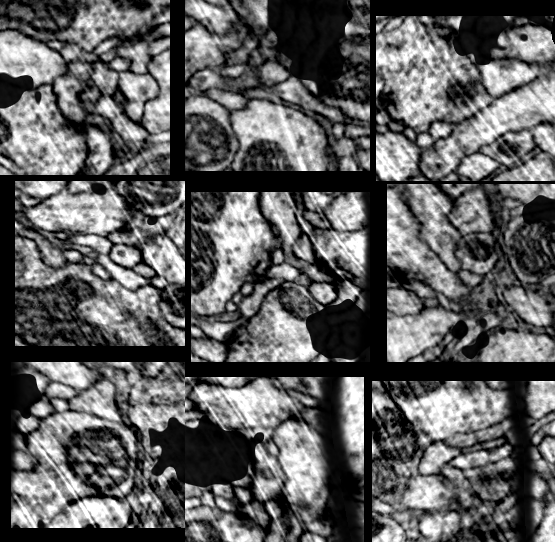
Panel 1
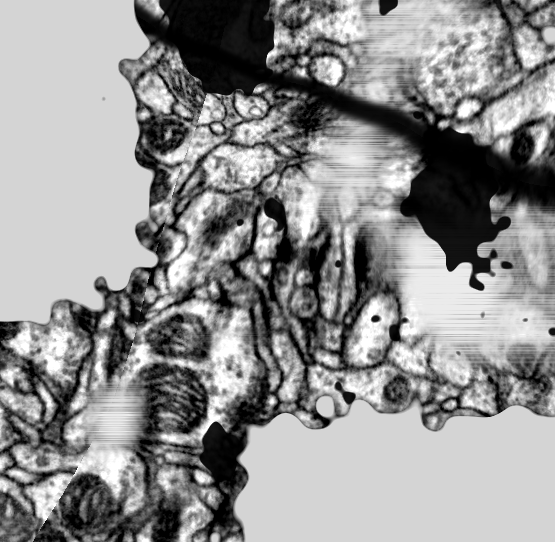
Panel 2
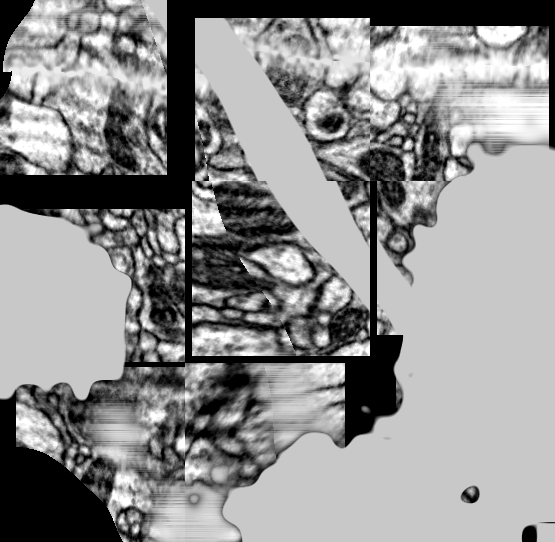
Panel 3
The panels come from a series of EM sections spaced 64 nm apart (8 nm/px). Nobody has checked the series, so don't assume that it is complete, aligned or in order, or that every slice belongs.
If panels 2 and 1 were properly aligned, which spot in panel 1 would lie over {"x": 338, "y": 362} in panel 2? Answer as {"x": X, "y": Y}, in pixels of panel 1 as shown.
{"x": 334, "y": 223}

